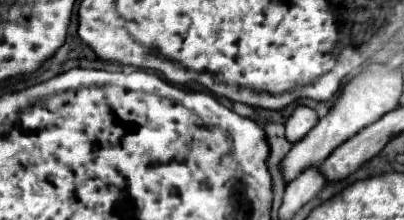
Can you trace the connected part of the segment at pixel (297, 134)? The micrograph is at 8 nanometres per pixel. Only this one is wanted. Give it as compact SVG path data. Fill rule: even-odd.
M297 107L285 125L287 141L297 143L299 139L303 139L303 135L307 135L307 131L311 131L311 127L315 127L315 123L317 123L317 113L313 109Z

